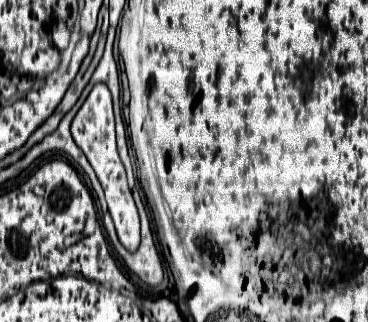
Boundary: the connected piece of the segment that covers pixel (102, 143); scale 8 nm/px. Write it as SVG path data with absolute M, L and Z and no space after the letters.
M95 84L93 90L89 92L87 100L83 102L83 106L79 108L79 112L75 114L73 122L71 122L71 134L75 144L83 150L83 154L87 156L87 160L91 162L103 190L105 190L105 198L109 204L109 212L111 218L115 222L115 230L117 236L121 240L121 244L129 250L135 252L139 248L141 236L139 236L139 214L137 214L137 206L133 202L131 190L127 186L127 178L125 178L125 168L119 160L117 154L117 146L115 146L115 122L113 122L113 106L111 106L111 92L107 88L107 84Z

